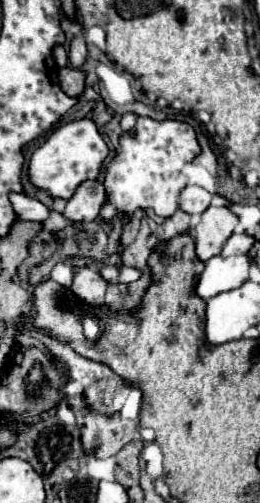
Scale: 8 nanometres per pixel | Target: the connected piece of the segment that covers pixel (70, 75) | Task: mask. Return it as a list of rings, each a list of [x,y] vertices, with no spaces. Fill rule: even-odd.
[[[65,66],[59,70],[59,82],[61,88],[67,96],[81,96],[83,94],[83,86],[85,86],[85,72],[79,68],[71,68]]]

